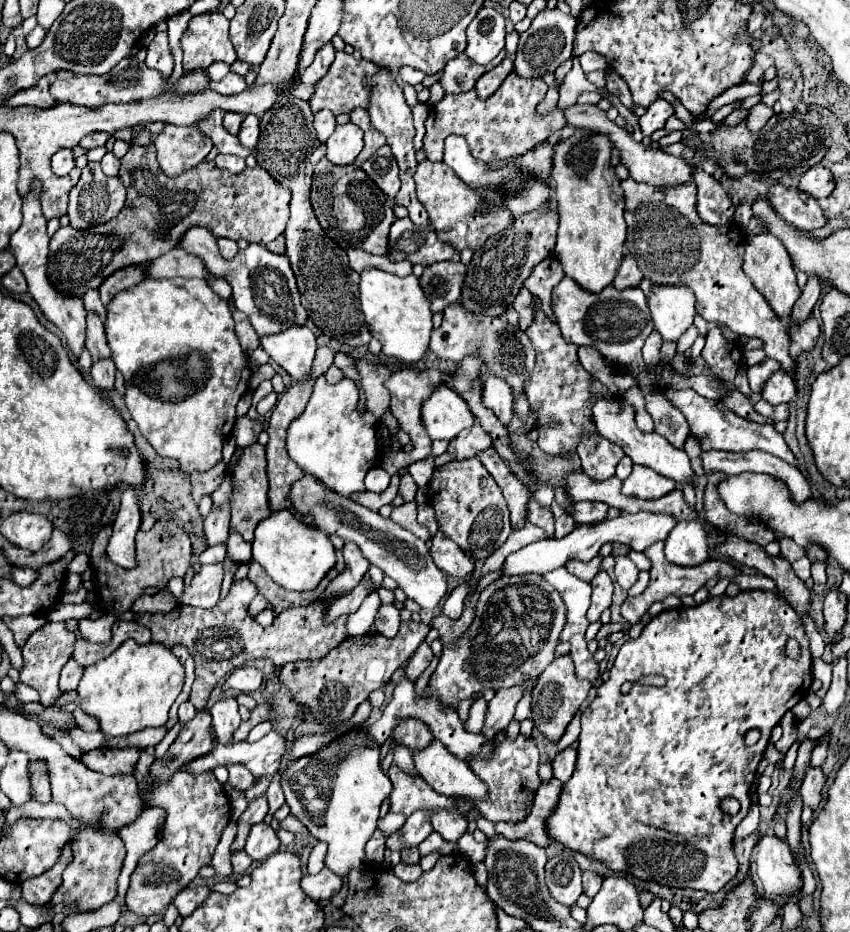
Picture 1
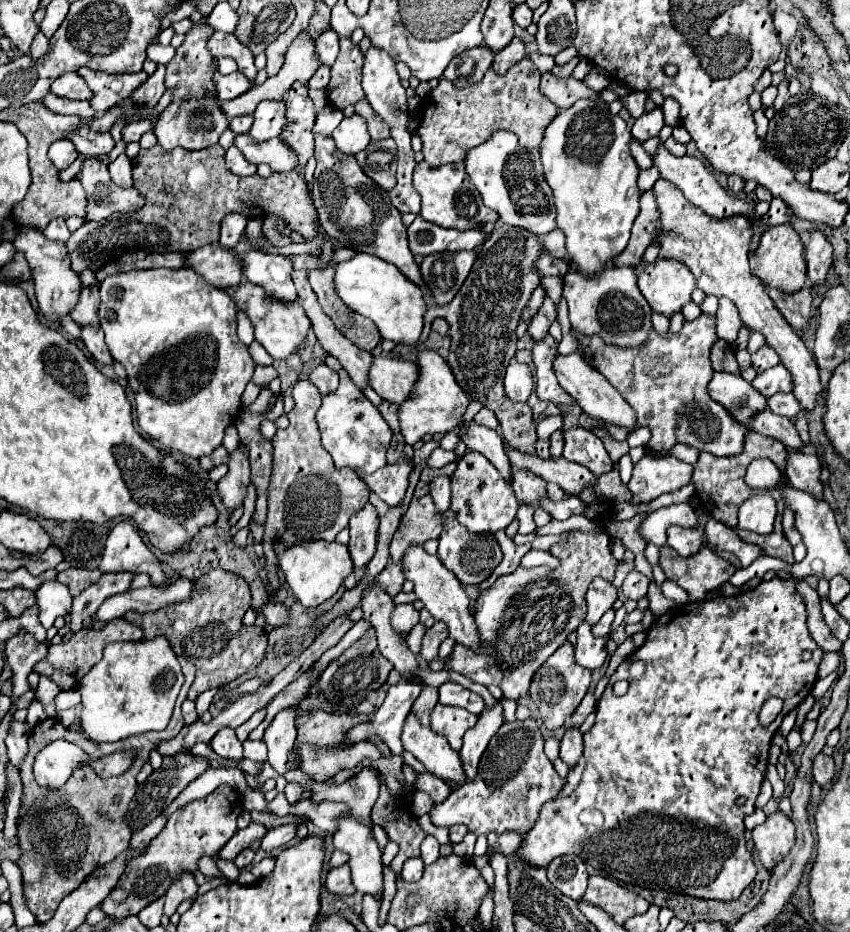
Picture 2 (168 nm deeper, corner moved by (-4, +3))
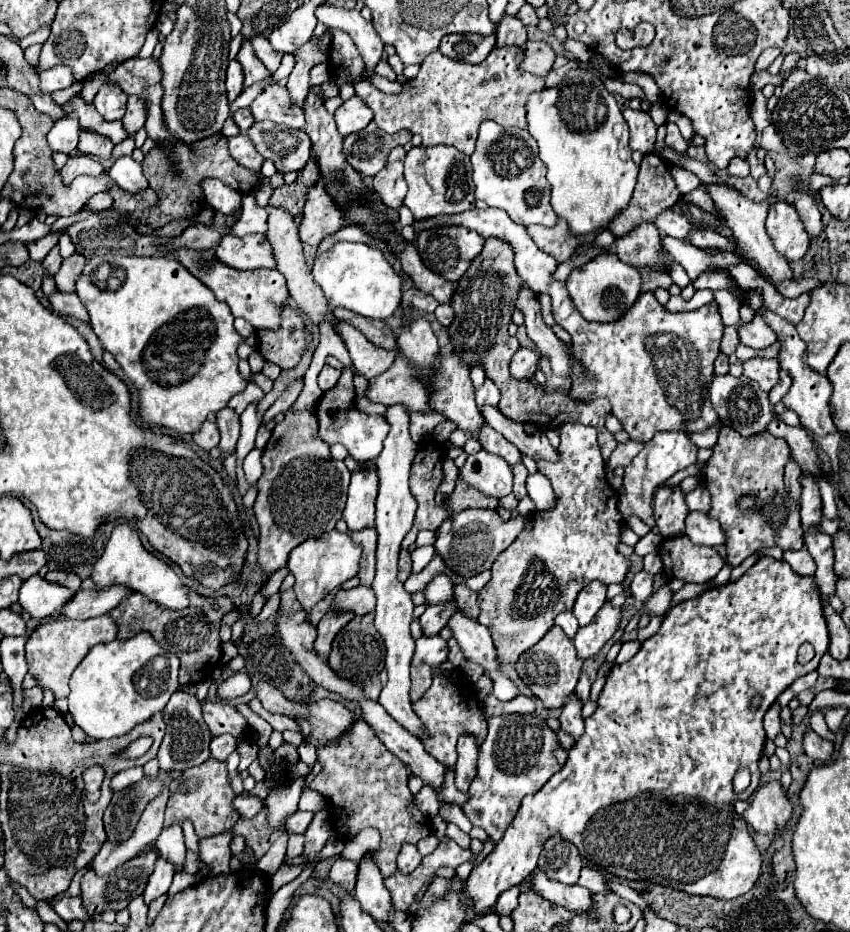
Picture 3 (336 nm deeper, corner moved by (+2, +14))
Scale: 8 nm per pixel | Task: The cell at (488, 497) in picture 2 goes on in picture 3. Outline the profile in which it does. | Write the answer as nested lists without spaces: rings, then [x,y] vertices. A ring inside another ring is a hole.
[[[487,450],[467,456],[465,464],[459,468],[459,478],[471,488],[477,488],[483,496],[493,496],[499,500],[511,494],[513,488],[513,472],[507,462]]]

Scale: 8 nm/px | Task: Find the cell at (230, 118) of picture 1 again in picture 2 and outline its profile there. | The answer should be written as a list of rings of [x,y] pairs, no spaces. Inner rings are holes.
[[[243,115],[243,117],[233,117],[231,119],[231,131],[233,133],[249,133],[249,129],[251,129],[251,125],[253,125],[253,117],[251,115]]]

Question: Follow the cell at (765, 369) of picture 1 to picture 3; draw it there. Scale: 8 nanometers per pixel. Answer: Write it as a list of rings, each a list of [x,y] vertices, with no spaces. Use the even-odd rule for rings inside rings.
[[[755,314],[755,318],[745,324],[745,326],[739,326],[739,340],[745,344],[745,346],[751,346],[755,350],[761,350],[761,348],[767,348],[771,346],[777,336],[773,334],[773,330],[765,324],[765,320]]]

